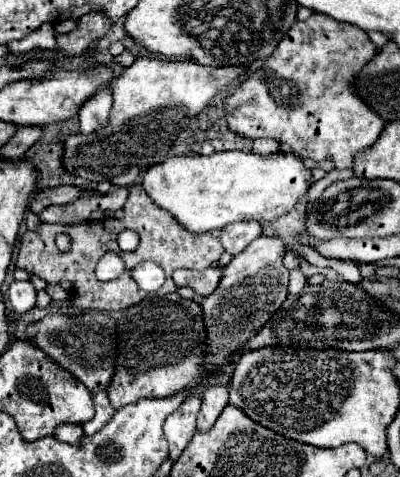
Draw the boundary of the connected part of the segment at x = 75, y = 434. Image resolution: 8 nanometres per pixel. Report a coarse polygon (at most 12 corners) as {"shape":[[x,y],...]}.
{"shape":[[64,424],[54,434],[60,442],[78,442],[82,426]]}

